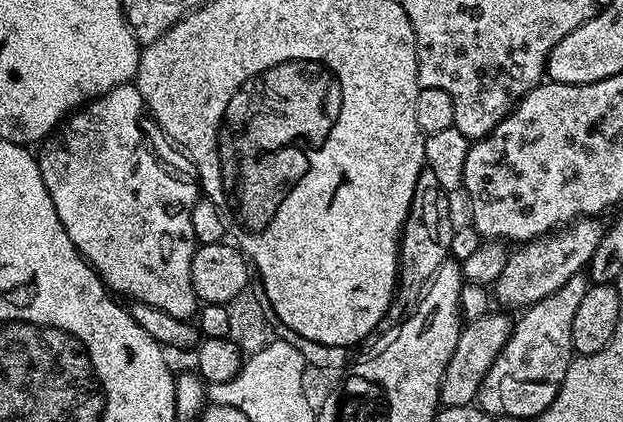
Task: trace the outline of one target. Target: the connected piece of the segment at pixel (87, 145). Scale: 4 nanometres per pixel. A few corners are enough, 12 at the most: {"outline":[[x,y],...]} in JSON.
{"outline":[[134,83],[36,153],[111,294],[190,319],[200,189],[142,138]]}

